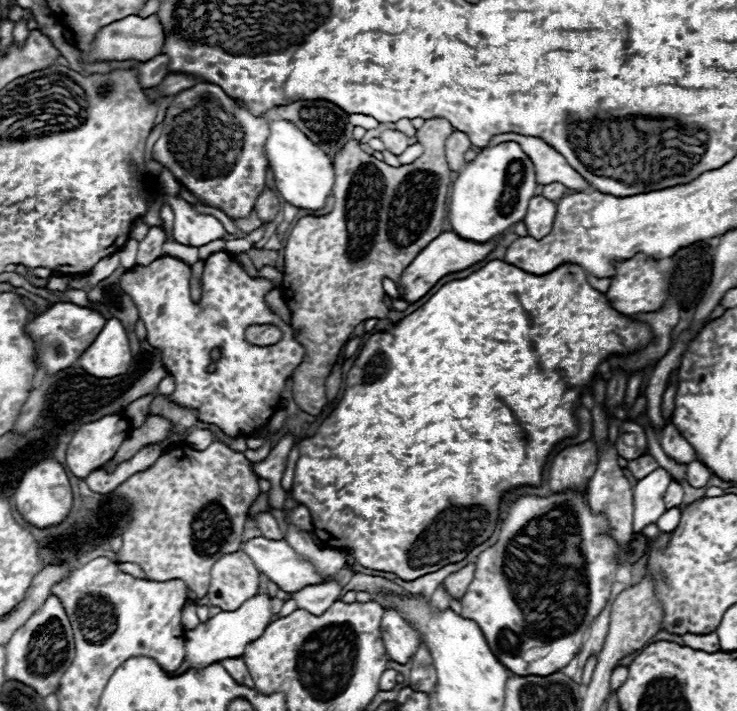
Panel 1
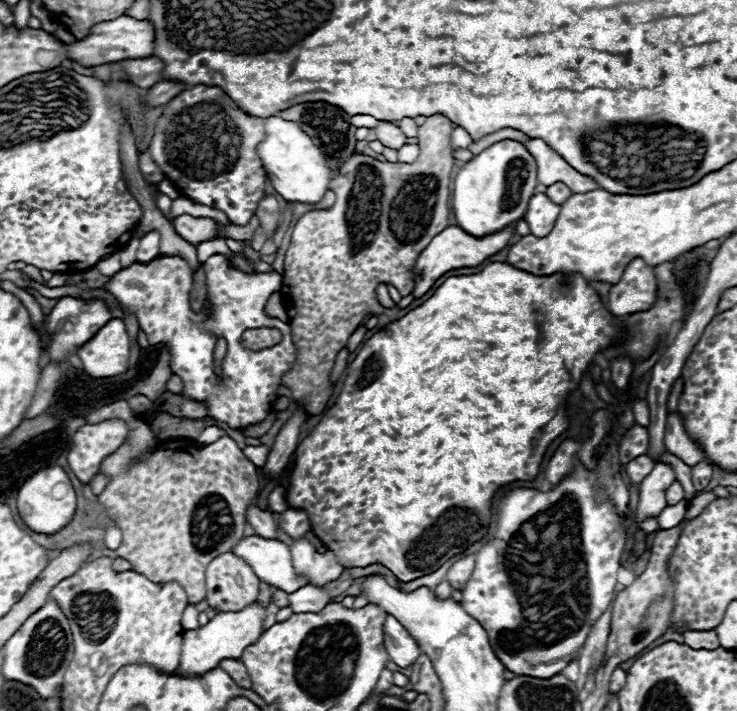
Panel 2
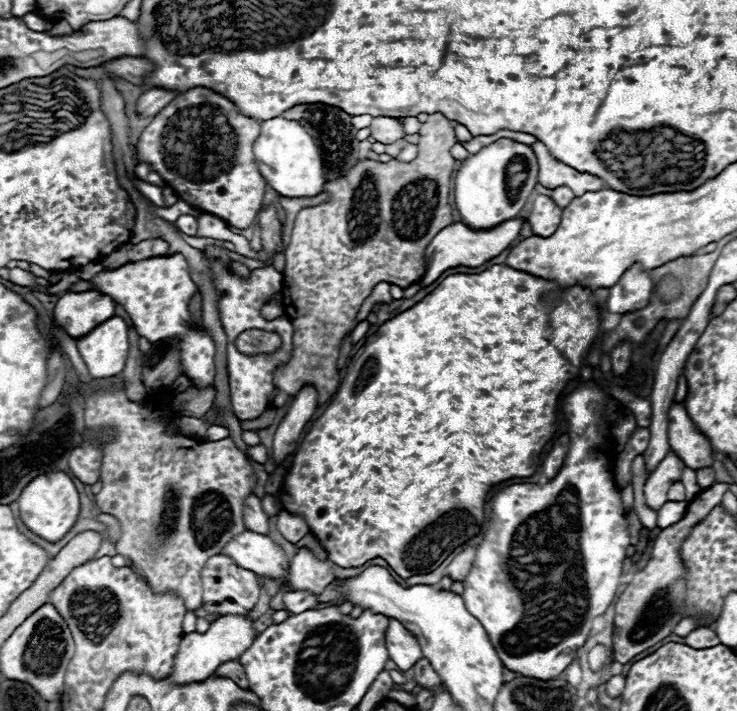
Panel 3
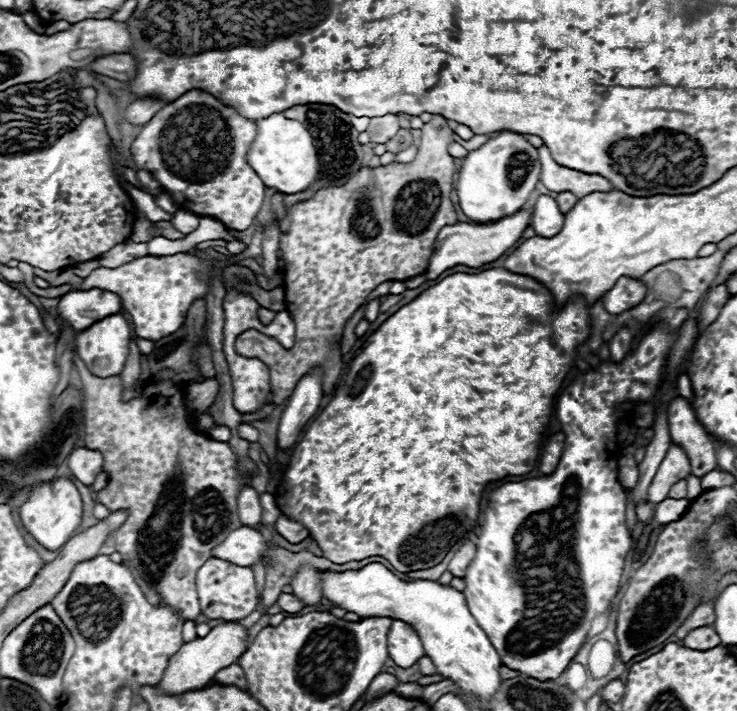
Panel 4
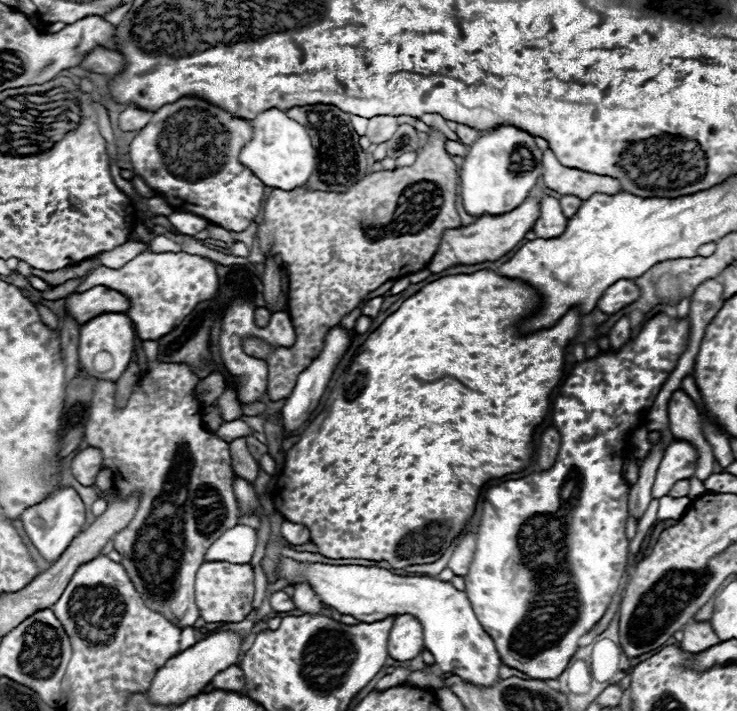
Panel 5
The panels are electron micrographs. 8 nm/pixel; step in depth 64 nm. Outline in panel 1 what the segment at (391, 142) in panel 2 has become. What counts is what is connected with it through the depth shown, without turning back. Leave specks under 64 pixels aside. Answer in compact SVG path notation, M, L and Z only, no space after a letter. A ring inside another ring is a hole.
M384 130L380 134L380 140L384 142L386 150L392 152L392 154L396 154L396 156L400 156L408 148L408 136L404 136L398 130Z

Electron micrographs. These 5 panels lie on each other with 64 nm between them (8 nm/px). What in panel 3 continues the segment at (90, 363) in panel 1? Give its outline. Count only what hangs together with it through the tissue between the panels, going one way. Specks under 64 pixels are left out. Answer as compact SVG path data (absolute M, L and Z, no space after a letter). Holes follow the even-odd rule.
M112 316L92 334L78 340L78 352L92 378L118 376L128 358L128 326Z

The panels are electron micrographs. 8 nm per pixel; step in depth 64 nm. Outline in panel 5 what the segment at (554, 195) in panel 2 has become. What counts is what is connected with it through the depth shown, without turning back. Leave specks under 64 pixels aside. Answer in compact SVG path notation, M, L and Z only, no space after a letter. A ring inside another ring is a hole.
M562 196L560 198L560 208L564 210L564 216L568 216L568 218L572 214L576 214L578 206L580 206L580 198L576 198L576 196Z

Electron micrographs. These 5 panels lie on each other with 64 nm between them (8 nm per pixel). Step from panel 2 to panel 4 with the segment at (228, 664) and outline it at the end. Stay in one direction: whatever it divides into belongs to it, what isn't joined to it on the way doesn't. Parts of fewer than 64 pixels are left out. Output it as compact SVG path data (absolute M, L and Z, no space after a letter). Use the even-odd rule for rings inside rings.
M234 662L234 664L230 664L230 666L226 666L224 670L218 670L216 672L216 676L214 676L214 680L216 682L220 682L220 684L234 684L234 686L238 686L238 688L246 688L246 678L244 678L244 670Z

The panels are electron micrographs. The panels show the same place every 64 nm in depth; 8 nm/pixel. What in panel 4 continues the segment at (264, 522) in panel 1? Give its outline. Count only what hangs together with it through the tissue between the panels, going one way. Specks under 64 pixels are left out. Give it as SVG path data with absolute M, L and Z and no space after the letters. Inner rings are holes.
M246 486L238 496L238 514L244 526L256 528L262 524L262 508L258 500L258 492L250 486Z

